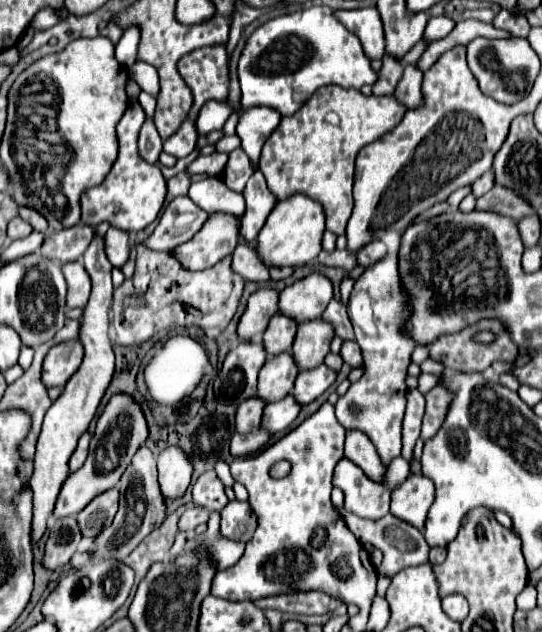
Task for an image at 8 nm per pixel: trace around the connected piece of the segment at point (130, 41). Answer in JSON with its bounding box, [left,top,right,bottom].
[117,27,139,69]

